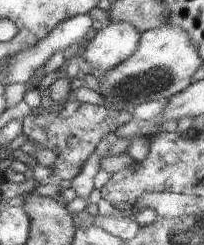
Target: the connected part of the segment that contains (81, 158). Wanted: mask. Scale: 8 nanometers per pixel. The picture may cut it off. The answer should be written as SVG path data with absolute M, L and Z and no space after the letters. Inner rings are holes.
M72 100L65 103L65 108L56 112L41 112L24 118L24 134L27 139L35 143L38 148L49 148L57 152L52 164L52 173L48 182L58 183L61 180L73 180L81 174L83 166L87 164L89 156L96 152L96 148L106 134L115 132L119 126L133 120L131 110L120 111L107 109L101 105L92 105Z

